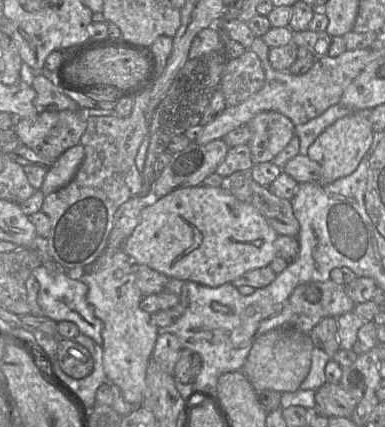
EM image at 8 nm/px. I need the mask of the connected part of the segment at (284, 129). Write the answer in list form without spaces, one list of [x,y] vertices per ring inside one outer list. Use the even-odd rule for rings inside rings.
[[[265,111],[256,115],[248,124],[252,137],[248,142],[254,165],[272,162],[295,135],[295,125],[285,115]]]

